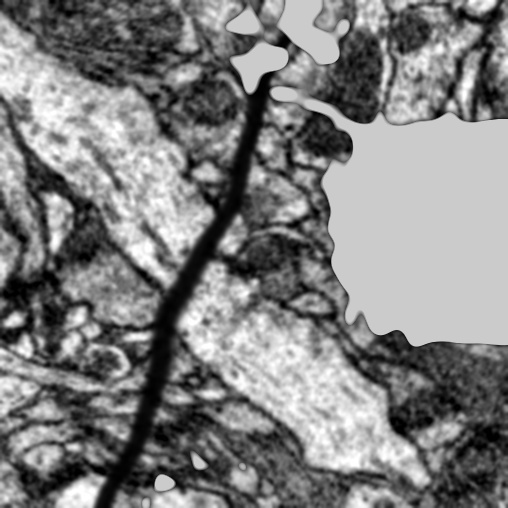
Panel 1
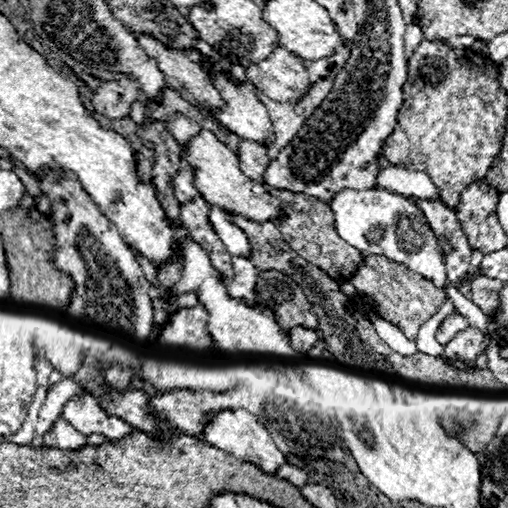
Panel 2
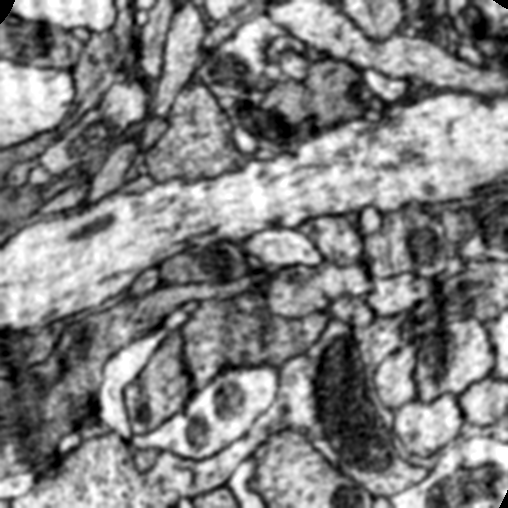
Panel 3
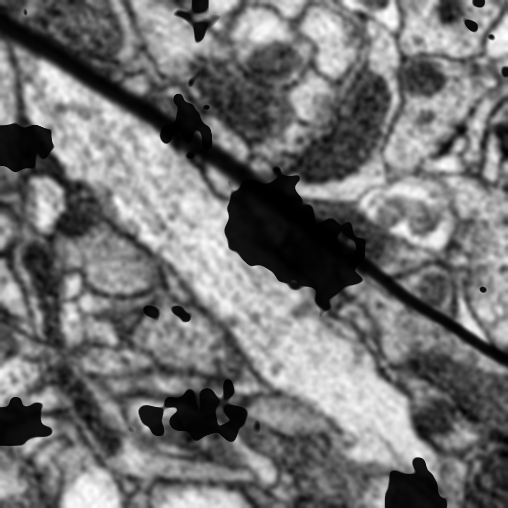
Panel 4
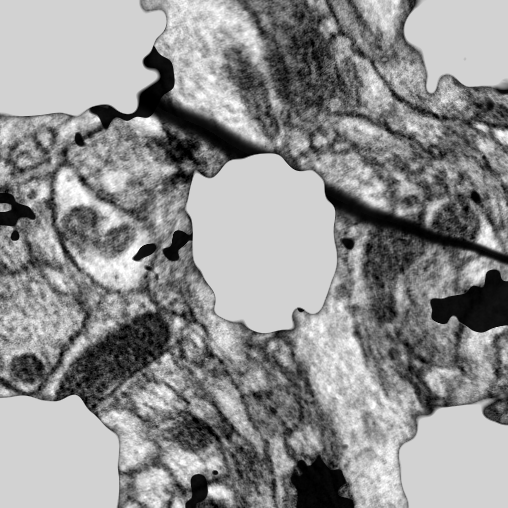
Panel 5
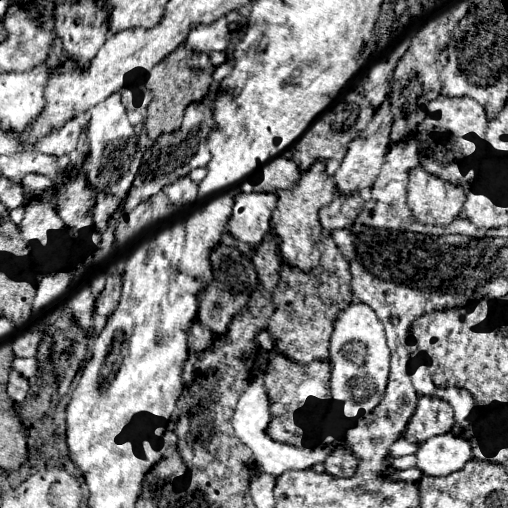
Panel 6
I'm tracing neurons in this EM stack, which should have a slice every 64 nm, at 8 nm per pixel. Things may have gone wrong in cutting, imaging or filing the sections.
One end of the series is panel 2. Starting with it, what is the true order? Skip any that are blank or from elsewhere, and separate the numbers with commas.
2, 5, 6, 3, 1, 4

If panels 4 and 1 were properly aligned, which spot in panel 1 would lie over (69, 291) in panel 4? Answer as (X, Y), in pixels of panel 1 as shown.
(75, 320)

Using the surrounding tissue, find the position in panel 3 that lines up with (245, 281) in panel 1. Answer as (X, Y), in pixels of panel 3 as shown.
(203, 244)

